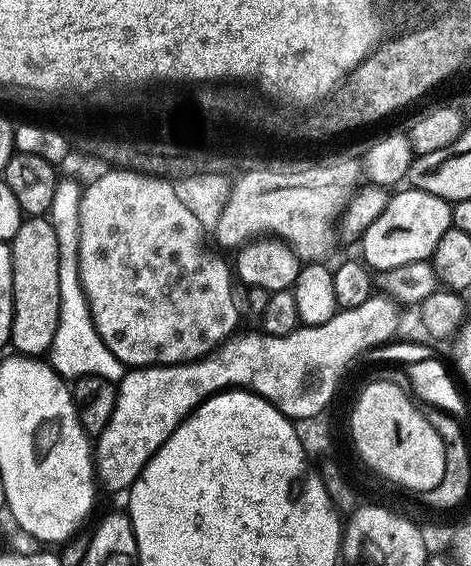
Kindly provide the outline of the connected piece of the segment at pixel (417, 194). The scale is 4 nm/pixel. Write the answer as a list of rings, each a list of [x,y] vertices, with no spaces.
[[[399,189],[397,191],[399,194],[395,193],[391,197],[384,212],[380,212],[376,220],[372,220],[370,227],[361,236],[362,254],[360,258],[370,267],[371,271],[381,272],[400,268],[400,264],[433,259],[436,244],[440,244],[440,236],[444,236],[444,232],[452,228],[450,225],[451,203],[423,190],[405,189]]]

